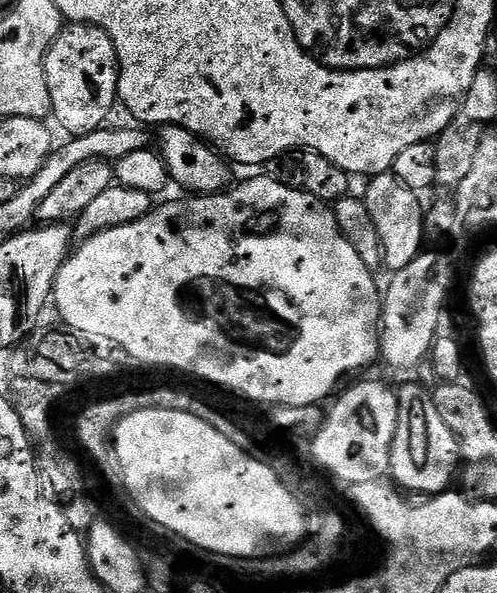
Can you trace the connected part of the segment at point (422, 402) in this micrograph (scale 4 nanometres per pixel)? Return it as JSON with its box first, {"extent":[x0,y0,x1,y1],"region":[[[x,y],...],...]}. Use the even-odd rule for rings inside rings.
{"extent":[389,391,460,497],"region":[[[415,391],[409,392],[407,399],[405,395],[399,401],[397,433],[391,446],[389,475],[404,492],[419,492],[434,497],[442,495],[452,486],[451,478],[454,475],[456,478],[460,470],[459,439],[451,432],[449,425],[441,421],[441,413],[437,413],[430,394]]]}

